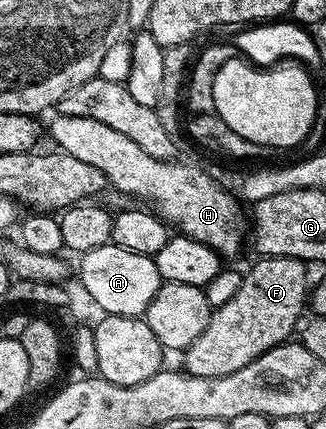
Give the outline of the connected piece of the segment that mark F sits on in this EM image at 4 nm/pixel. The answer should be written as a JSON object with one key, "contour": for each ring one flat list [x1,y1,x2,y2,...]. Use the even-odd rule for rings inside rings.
{"contour":[[262,257,257,260,259,263,249,272,243,274,242,284,239,291,224,305,213,308,210,313,208,325,204,325,204,333,192,341,192,345,186,348,184,358,186,358,185,370,196,377,224,377,228,373,236,373,236,369,244,369,256,357,260,357,268,349,279,347,287,342,290,335,299,330,303,322,302,310,308,307,308,283,306,287,306,267,307,264,300,259,292,257]]}

